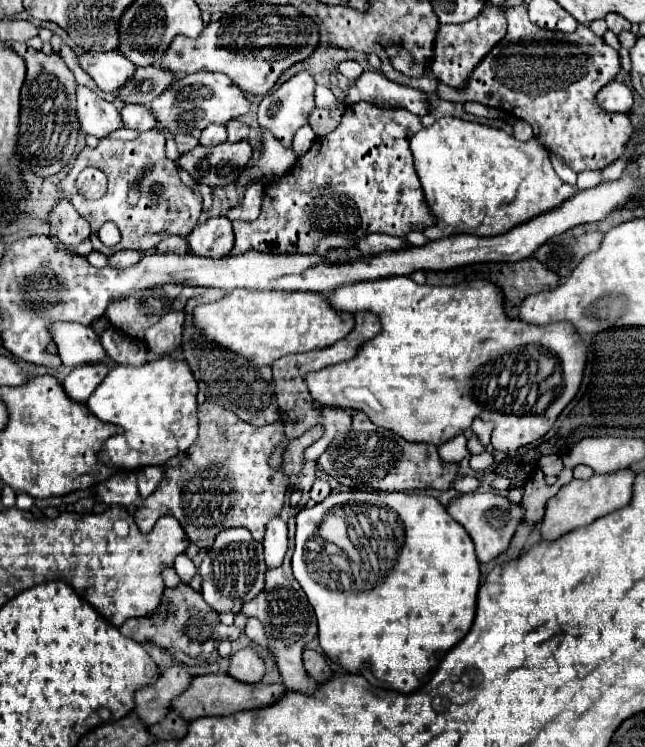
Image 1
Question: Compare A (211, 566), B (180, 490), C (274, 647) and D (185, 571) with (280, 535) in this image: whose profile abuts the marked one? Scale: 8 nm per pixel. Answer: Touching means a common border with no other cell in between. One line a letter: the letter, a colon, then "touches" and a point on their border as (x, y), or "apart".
A: touches (263, 556)
B: touches (265, 526)
C: touches (287, 547)
D: apart

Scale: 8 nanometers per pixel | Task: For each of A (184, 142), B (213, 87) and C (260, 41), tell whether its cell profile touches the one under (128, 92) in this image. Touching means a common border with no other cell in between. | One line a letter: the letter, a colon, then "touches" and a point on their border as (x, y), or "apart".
A: apart
B: touches (162, 92)
C: touches (167, 70)

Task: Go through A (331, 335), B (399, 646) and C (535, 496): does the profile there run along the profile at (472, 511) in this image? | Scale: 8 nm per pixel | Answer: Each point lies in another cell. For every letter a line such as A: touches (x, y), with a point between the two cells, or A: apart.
A: apart
B: touches (467, 533)
C: touches (525, 510)

